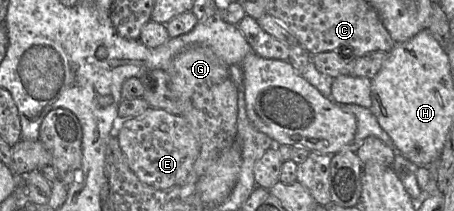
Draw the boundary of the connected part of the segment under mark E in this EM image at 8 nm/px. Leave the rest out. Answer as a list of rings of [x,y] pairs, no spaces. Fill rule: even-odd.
[[[148,107],[142,114],[119,120],[115,131],[127,163],[138,179],[158,190],[182,184],[198,157],[198,143],[181,114]]]

